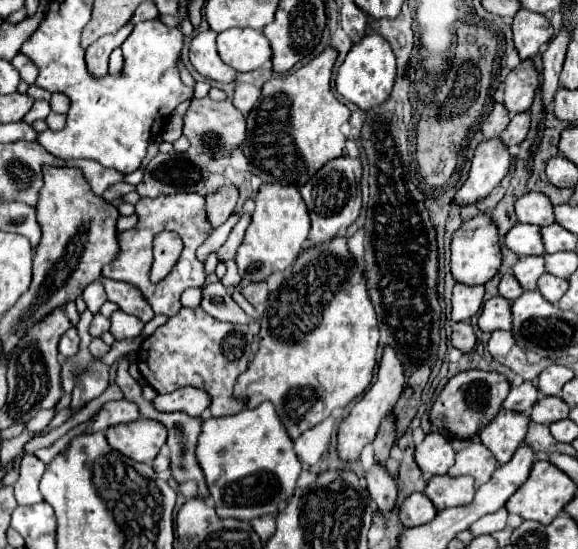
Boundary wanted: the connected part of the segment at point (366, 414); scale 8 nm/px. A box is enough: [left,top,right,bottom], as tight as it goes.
[338,346,404,460]

